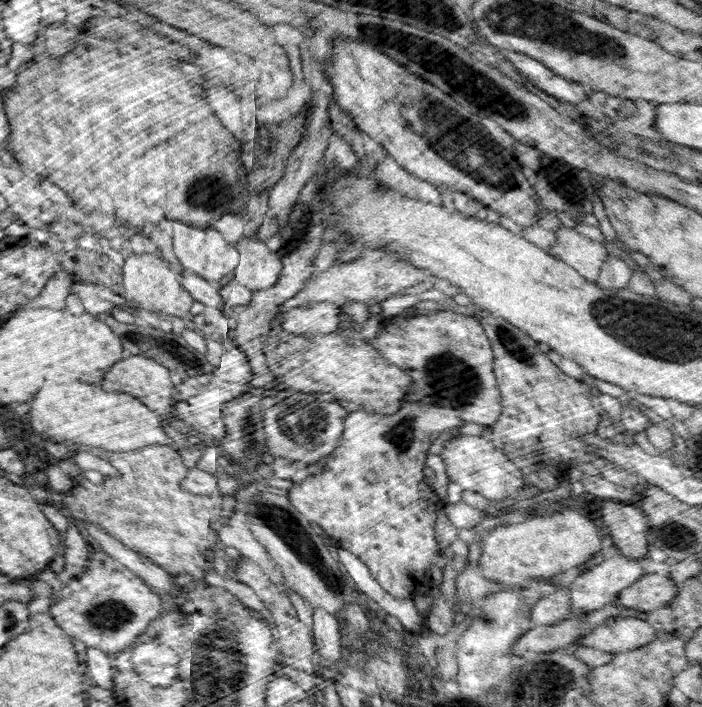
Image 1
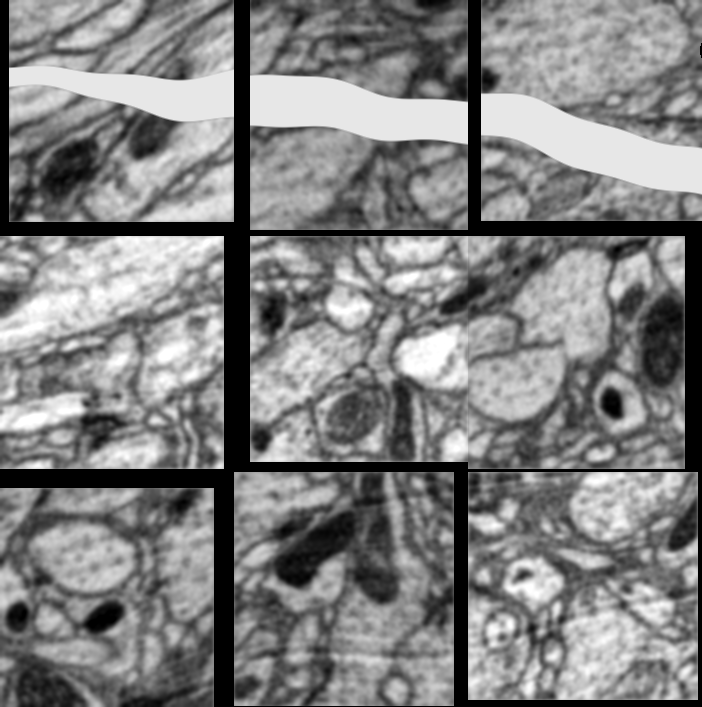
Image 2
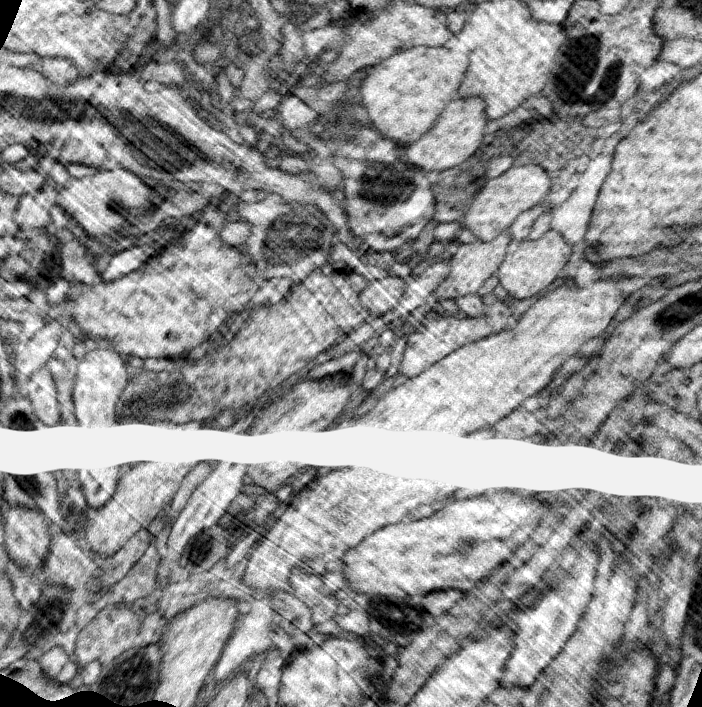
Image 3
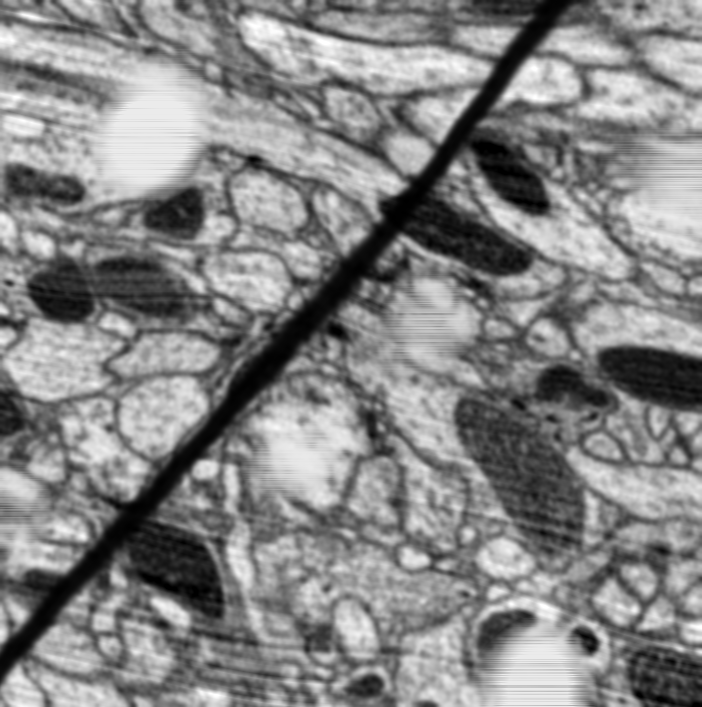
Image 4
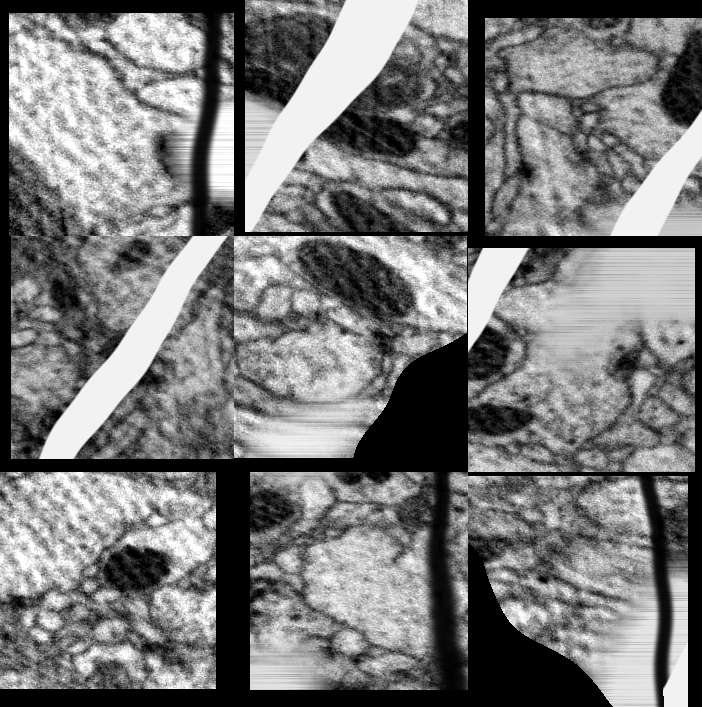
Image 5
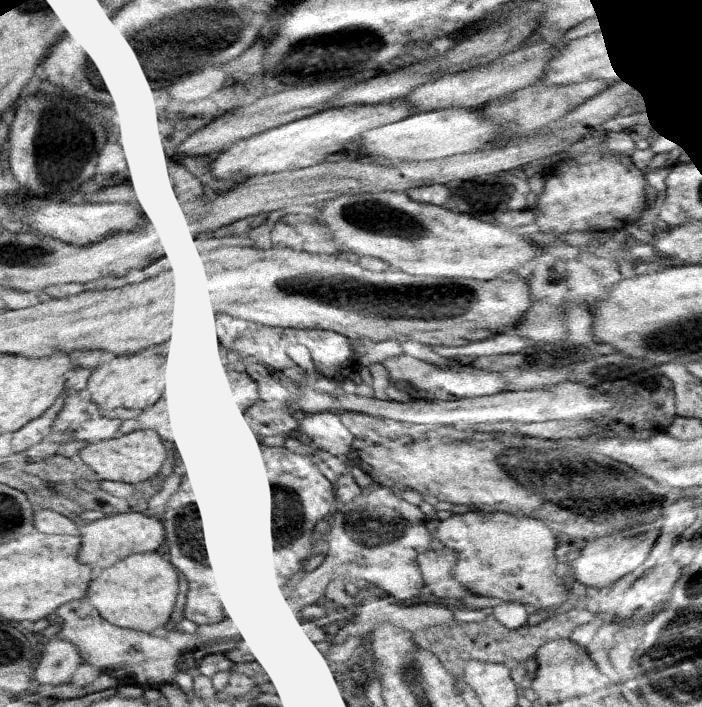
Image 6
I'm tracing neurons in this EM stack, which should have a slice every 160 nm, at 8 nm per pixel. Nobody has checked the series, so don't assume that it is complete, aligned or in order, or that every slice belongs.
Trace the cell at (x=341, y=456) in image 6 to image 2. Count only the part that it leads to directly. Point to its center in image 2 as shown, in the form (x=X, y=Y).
(x=346, y=308)

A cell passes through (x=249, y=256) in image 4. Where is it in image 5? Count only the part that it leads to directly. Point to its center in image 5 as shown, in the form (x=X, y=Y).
(x=148, y=36)

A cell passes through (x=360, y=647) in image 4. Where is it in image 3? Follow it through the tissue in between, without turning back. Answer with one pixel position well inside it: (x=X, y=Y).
(x=119, y=203)

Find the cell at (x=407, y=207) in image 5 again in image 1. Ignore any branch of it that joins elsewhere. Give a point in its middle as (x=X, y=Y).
(x=541, y=77)

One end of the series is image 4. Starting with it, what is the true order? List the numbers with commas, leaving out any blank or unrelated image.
4, 6, 3, 2, 1, 5

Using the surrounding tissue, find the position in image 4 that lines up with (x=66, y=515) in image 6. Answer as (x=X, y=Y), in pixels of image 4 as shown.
(x=135, y=308)

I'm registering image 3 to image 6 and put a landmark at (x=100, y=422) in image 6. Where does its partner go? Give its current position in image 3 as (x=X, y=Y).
(x=531, y=215)

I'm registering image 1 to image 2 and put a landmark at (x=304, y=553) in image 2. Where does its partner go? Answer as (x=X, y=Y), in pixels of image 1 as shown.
(x=331, y=573)

